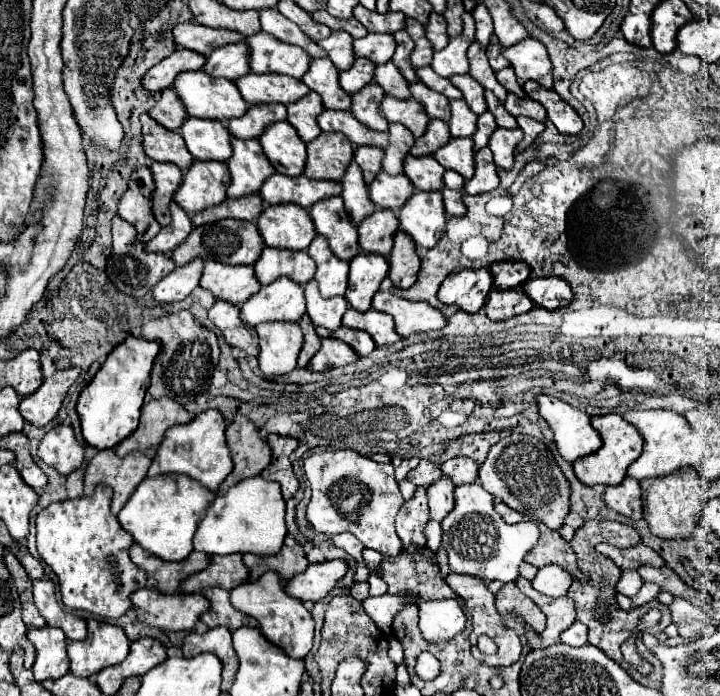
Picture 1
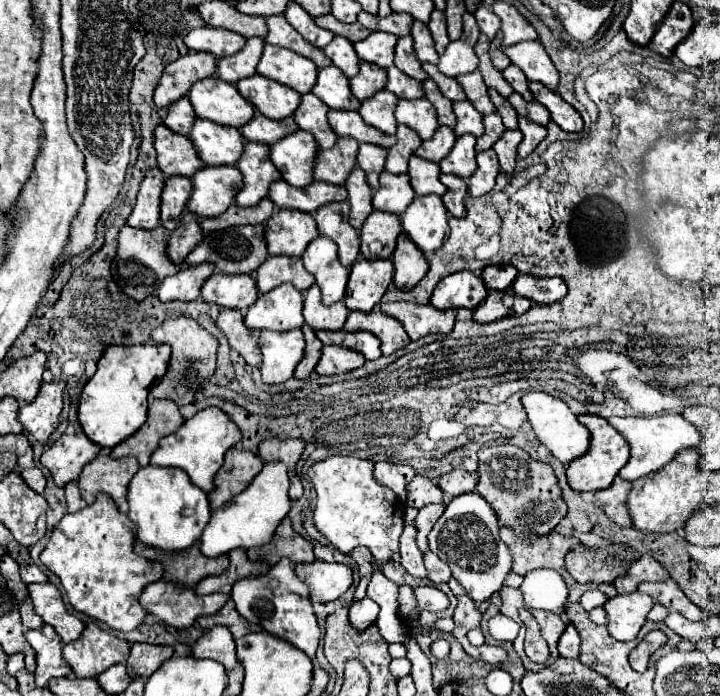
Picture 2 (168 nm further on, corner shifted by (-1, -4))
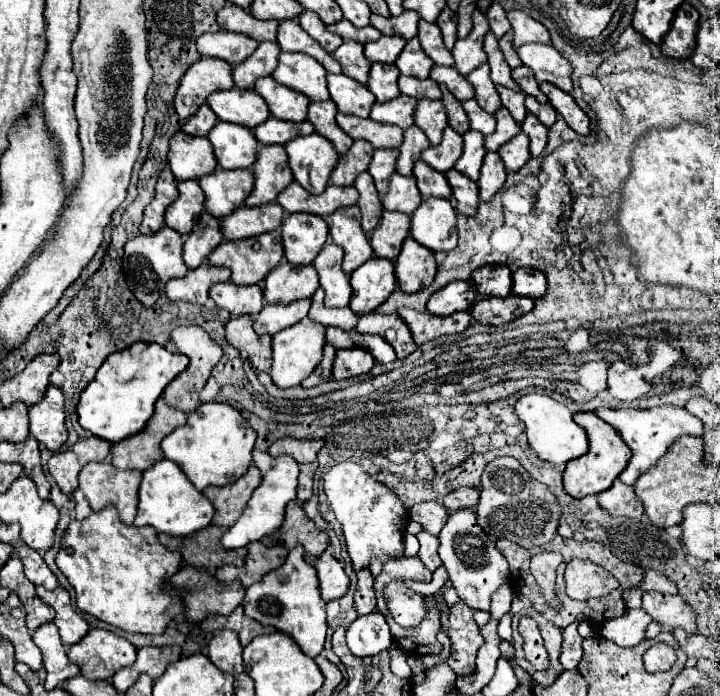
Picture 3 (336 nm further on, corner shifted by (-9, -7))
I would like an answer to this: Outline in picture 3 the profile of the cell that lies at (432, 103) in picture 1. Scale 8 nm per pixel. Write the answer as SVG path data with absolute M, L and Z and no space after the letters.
M441 85L441 91L443 91L443 105L447 109L447 117L449 117L449 127L457 133L465 133L469 131L469 119L461 107L459 101L455 101L455 97L449 93L449 89L445 85Z

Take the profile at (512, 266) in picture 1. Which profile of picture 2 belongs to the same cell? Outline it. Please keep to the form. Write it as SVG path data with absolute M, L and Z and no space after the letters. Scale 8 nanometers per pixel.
M509 264L507 266L487 266L481 274L489 290L501 290L501 292L505 292L511 286L515 276L517 276L517 270Z

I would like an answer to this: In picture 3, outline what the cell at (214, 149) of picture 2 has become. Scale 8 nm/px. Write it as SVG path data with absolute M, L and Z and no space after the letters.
M217 121L217 125L209 131L209 141L221 169L251 167L259 151L255 135L247 127L231 123Z

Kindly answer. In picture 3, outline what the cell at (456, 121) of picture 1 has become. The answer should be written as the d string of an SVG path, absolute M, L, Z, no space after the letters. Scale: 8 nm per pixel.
M475 99L463 101L463 109L469 117L469 125L473 131L479 131L483 135L491 135L495 131L495 117L489 115L487 111L483 111Z

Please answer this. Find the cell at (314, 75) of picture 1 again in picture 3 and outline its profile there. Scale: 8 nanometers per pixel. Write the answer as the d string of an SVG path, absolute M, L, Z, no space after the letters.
M327 73L327 87L339 111L357 117L369 117L369 109L375 103L375 97L371 97L365 85L353 81L343 73L341 75Z

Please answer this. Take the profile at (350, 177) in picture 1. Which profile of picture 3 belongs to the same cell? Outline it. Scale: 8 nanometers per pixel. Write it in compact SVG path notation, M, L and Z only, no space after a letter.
M365 171L357 177L355 181L355 187L359 191L359 209L361 209L361 215L363 215L363 231L367 235L371 235L371 231L377 227L379 219L381 219L381 213L383 213L383 205L381 205L381 199L379 199L379 193L373 185L373 177Z

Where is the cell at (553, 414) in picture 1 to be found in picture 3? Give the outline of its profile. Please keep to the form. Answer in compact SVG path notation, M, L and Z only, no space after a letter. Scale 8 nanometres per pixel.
M541 393L523 395L515 405L515 413L525 423L529 445L539 455L539 459L561 465L587 453L589 449L587 433L573 421L573 413L563 403L551 399L549 395L541 395Z

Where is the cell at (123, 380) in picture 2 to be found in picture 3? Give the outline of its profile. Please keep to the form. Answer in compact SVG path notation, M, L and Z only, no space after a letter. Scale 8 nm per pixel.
M135 343L125 351L111 353L99 367L95 379L81 393L77 405L81 427L111 443L119 443L125 437L139 433L153 417L155 401L165 385L171 383L187 365L189 361L185 355L167 351L157 343Z

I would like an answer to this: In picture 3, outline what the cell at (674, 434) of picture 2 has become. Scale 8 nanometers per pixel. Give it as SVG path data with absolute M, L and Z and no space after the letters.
M663 405L663 407L655 407L655 409L599 409L597 415L609 423L621 437L623 441L629 445L629 449L633 451L633 457L629 461L629 465L625 467L625 471L619 475L619 479L625 485L635 485L635 481L649 471L669 449L671 445L685 437L703 437L703 423L693 417L691 413L687 413L681 407L671 407L671 405Z

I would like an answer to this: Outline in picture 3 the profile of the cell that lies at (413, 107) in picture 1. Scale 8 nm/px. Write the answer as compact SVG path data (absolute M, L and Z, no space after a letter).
M421 99L415 107L413 121L417 127L423 129L423 133L429 137L431 145L439 145L443 137L443 129L447 127L447 113L441 101Z

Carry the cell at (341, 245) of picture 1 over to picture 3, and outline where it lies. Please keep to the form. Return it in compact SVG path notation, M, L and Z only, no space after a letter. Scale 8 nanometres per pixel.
M357 205L341 207L329 217L329 235L333 243L345 251L343 271L347 275L373 257L369 239L361 229L361 211Z

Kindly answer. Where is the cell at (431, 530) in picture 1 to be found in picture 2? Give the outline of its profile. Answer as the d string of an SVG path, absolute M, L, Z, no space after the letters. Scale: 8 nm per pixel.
M431 550L425 552L425 566L427 566L427 576L433 584L441 584L441 582L449 582L451 578L451 570L445 562L441 562Z

